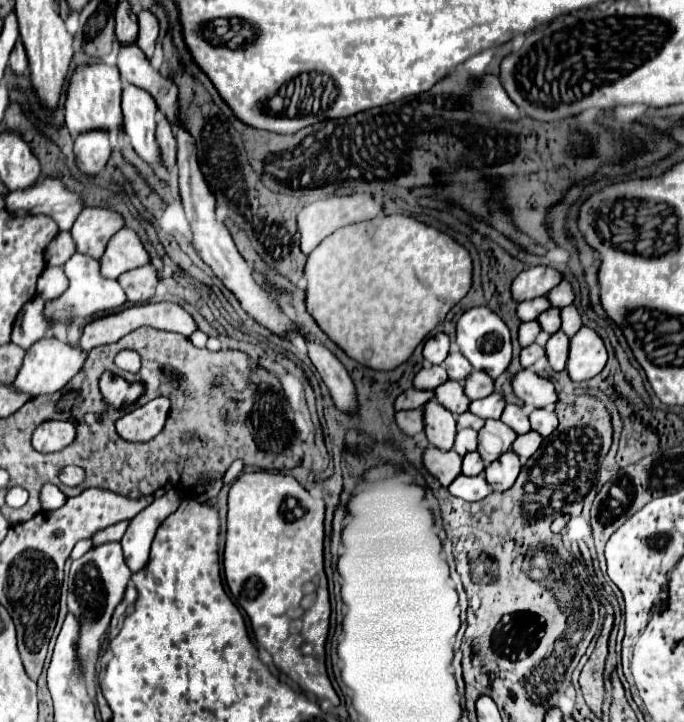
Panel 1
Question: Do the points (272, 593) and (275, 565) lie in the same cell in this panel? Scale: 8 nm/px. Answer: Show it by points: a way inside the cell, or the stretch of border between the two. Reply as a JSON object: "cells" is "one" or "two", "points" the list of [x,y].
{"cells":"one","points":[[279,583]]}

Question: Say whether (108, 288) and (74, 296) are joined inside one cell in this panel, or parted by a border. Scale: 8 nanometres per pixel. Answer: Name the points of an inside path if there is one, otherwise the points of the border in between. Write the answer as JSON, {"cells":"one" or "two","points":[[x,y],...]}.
{"cells":"one","points":[[100,292],[81,288]]}

